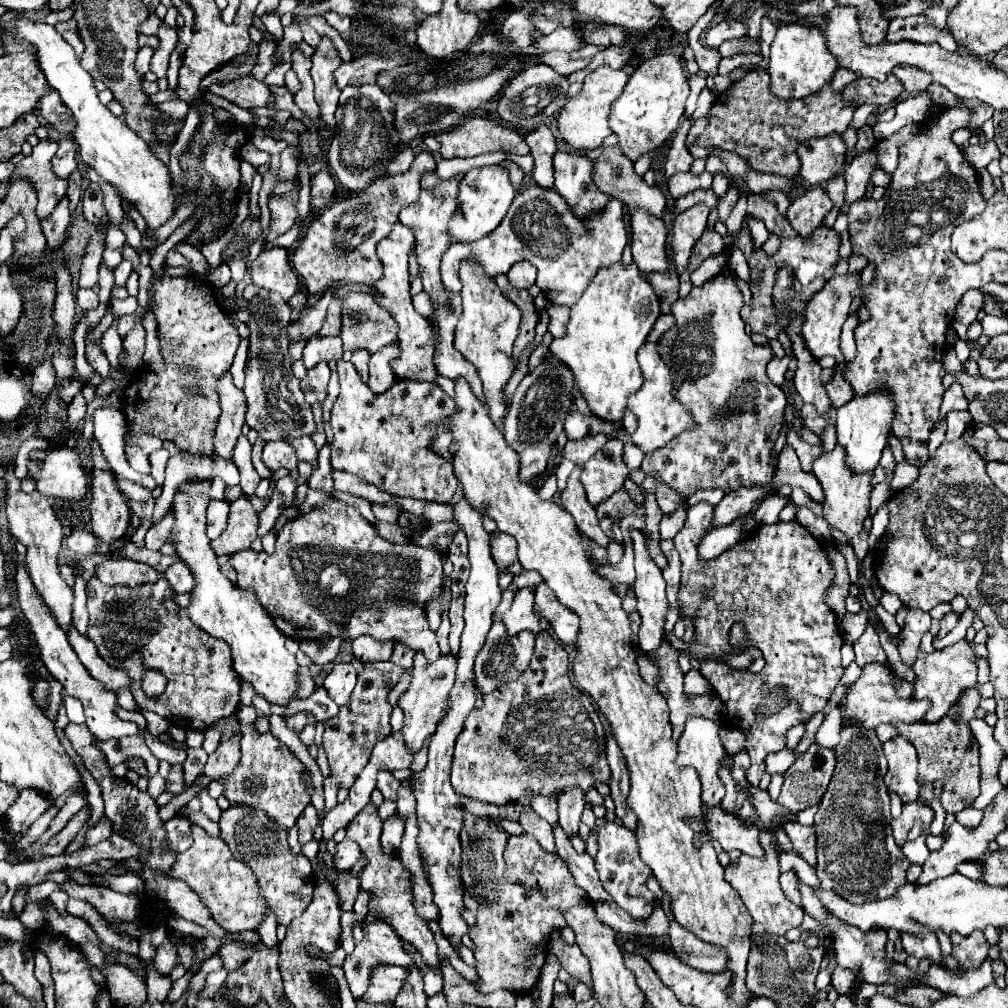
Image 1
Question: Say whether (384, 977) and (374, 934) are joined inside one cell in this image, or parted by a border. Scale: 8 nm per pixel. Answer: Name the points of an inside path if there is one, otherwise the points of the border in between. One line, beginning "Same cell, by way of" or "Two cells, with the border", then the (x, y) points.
Two cells, with the border (360, 999), (367, 992), (371, 983), (372, 973), (376, 967), (399, 965), (400, 967), (409, 968)

